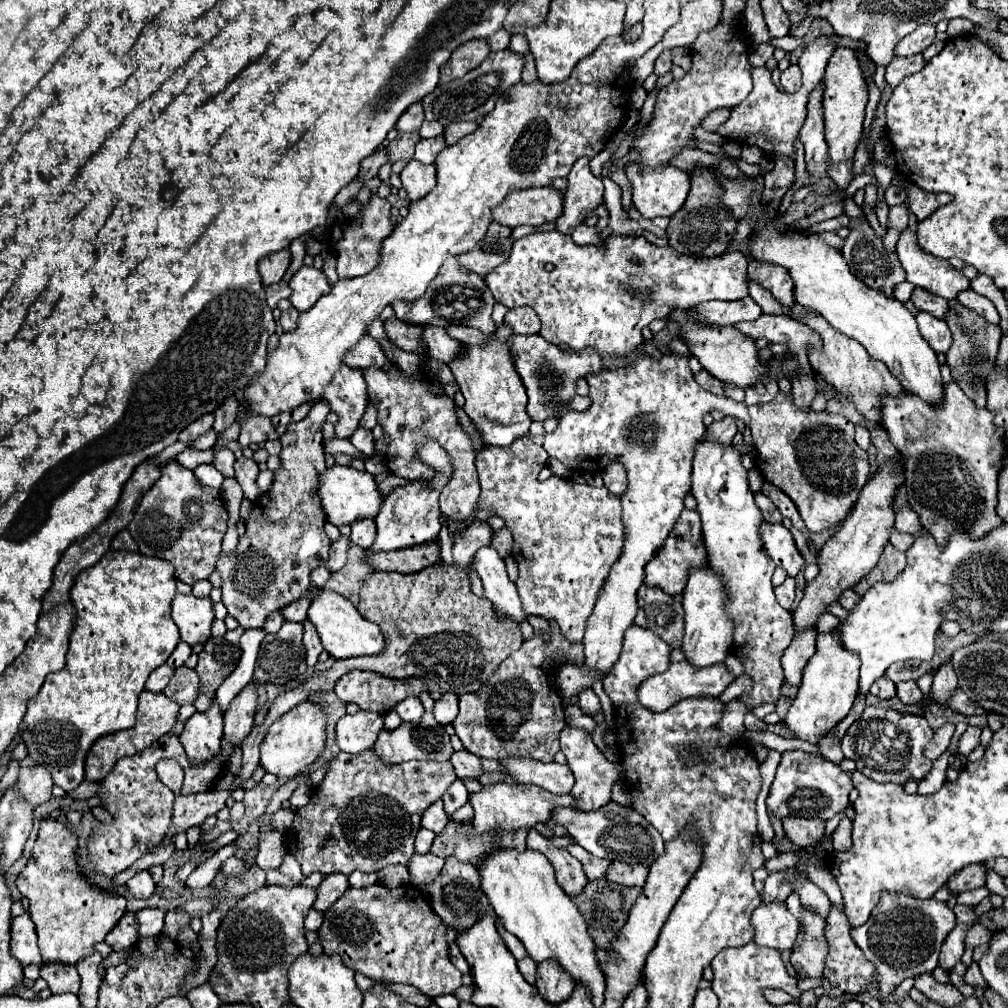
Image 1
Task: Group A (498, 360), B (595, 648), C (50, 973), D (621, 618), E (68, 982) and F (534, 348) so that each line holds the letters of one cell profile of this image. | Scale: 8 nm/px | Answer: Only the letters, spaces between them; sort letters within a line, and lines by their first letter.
A
B D
C E
F

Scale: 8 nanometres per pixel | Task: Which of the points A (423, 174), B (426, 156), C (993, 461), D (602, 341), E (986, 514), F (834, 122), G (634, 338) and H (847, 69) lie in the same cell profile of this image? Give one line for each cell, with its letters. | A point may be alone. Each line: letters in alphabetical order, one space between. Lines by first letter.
A
B
C E
D G
F H

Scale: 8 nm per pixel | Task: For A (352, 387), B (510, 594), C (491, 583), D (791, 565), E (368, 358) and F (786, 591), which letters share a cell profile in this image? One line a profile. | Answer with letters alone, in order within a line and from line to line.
A
B C
D
E
F

